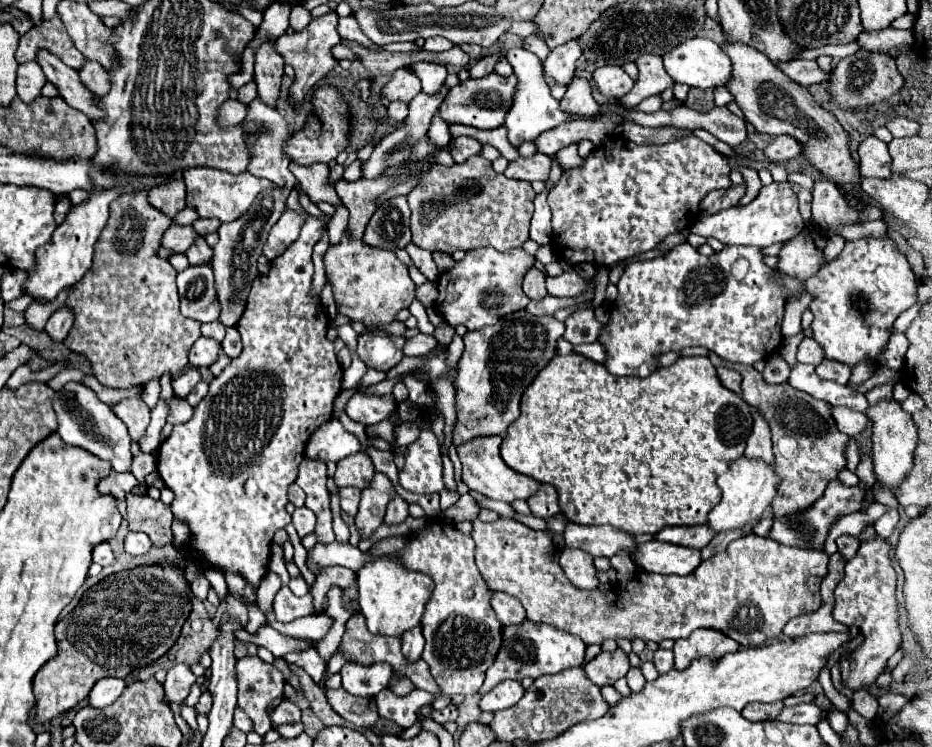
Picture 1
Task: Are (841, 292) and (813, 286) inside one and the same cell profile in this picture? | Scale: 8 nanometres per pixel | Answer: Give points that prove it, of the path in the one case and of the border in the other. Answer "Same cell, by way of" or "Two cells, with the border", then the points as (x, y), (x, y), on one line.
Same cell, by way of (826, 288)

